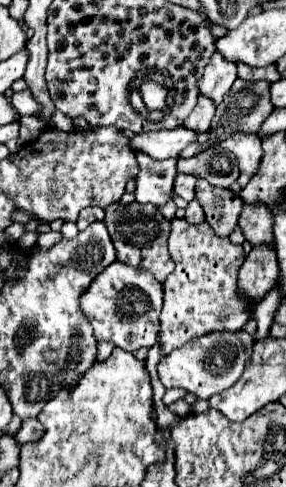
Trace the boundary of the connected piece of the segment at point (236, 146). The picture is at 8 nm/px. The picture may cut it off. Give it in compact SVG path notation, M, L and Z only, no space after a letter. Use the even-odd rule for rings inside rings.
M233 133L225 139L215 139L211 141L211 147L227 149L237 157L239 165L239 179L237 183L245 187L249 183L249 177L257 171L257 161L261 161L261 139L257 133Z

